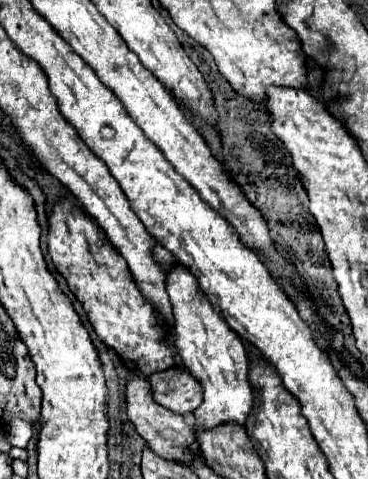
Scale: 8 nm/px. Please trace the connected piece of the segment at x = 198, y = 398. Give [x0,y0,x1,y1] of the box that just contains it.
[148,367,202,415]

